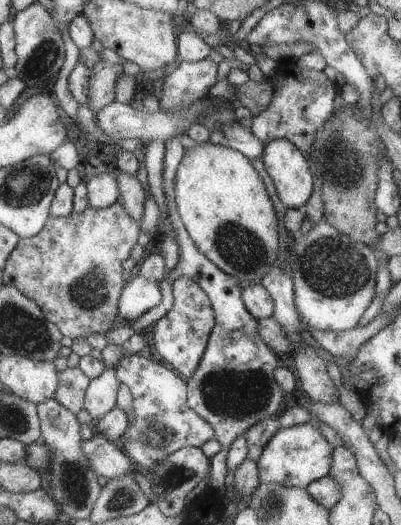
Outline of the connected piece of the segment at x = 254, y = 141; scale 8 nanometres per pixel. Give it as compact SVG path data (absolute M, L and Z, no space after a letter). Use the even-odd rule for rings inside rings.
M238 122L232 126L211 130L208 142L240 151L250 160L261 157L265 147L265 144L253 135L251 129L242 127Z

